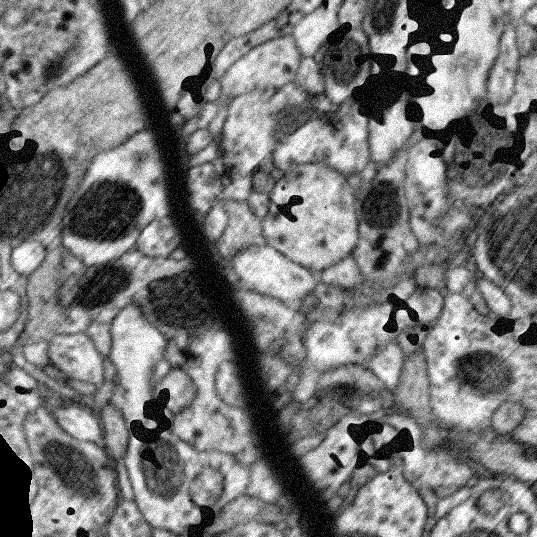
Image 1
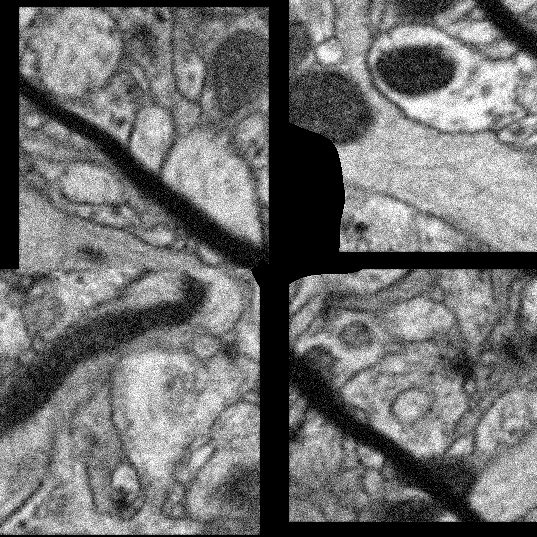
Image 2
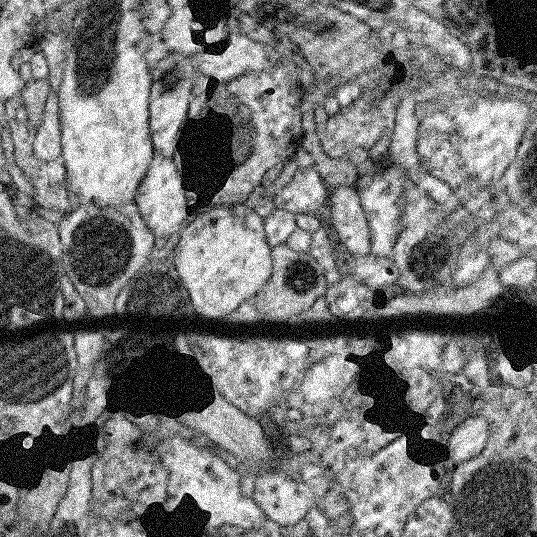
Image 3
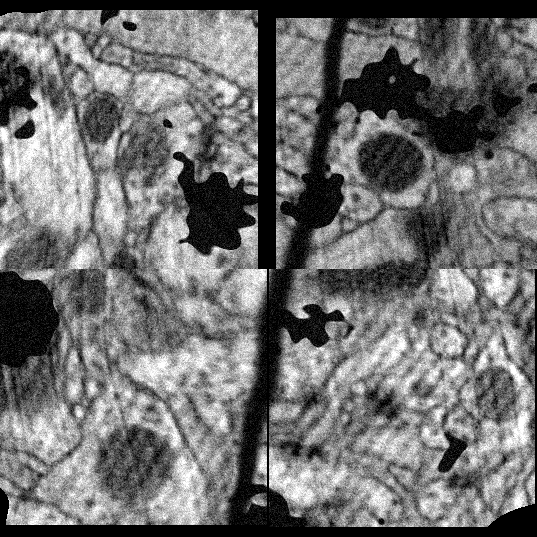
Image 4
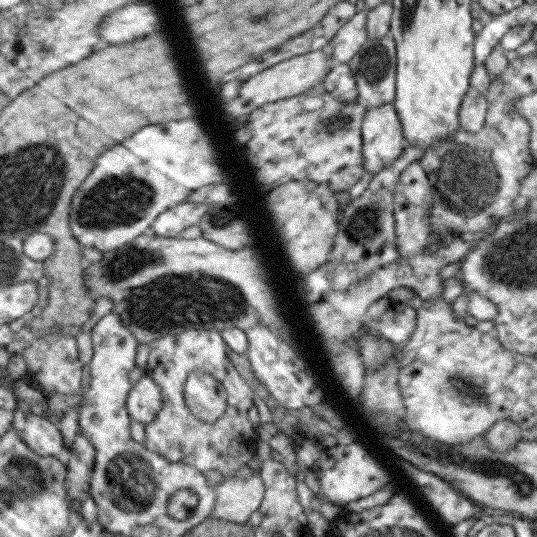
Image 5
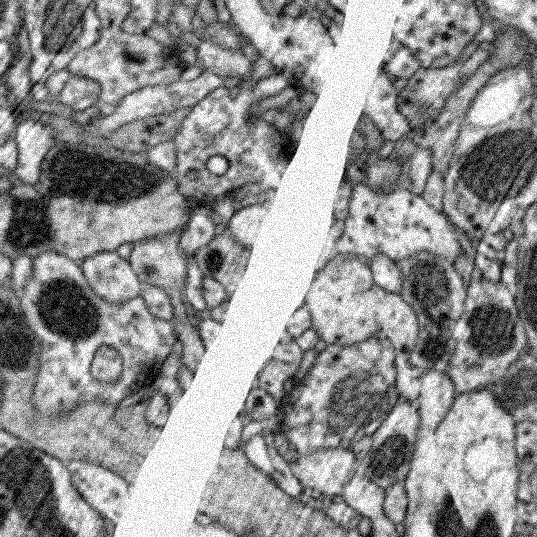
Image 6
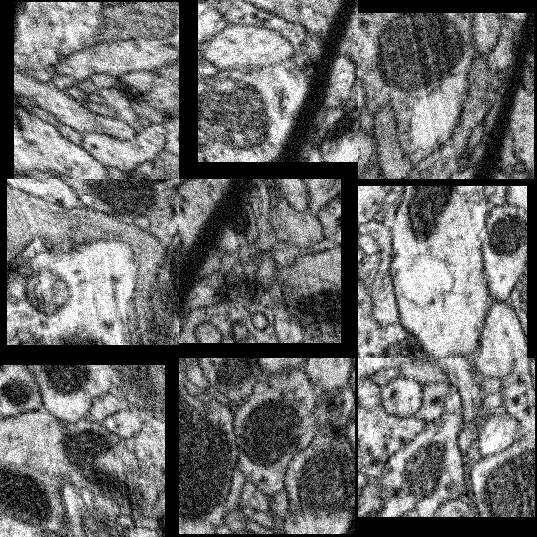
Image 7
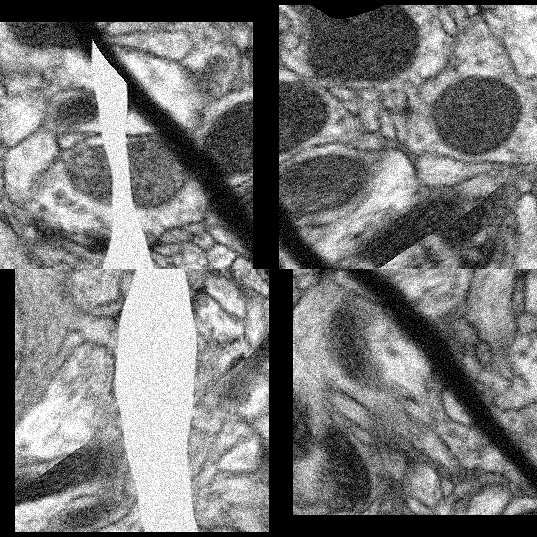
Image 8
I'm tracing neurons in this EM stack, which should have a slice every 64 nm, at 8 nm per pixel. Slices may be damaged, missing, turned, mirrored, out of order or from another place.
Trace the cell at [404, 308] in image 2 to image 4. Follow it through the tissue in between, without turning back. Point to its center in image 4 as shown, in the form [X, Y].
[393, 445]

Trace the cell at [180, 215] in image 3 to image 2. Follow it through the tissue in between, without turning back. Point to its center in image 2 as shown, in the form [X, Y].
[152, 139]

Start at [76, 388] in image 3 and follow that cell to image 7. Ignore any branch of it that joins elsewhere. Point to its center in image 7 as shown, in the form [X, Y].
[487, 22]

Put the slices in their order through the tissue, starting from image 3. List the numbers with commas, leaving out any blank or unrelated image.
3, 8, 7, 6, 4, 1, 5, 2

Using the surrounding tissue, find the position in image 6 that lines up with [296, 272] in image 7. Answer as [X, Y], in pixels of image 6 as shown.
[149, 219]

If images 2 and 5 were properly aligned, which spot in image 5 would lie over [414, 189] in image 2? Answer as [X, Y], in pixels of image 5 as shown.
[98, 73]

